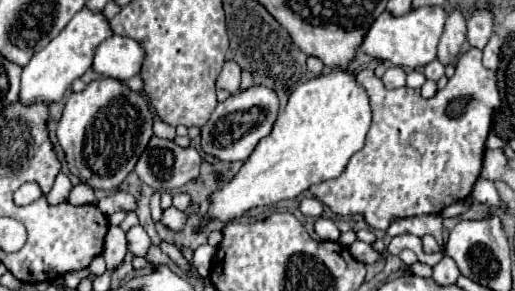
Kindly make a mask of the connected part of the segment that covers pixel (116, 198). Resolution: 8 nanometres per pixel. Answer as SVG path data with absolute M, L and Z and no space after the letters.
M112 191L110 195L98 199L96 207L104 213L104 215L112 215L116 211L134 211L136 201L132 195L122 193L122 191Z

